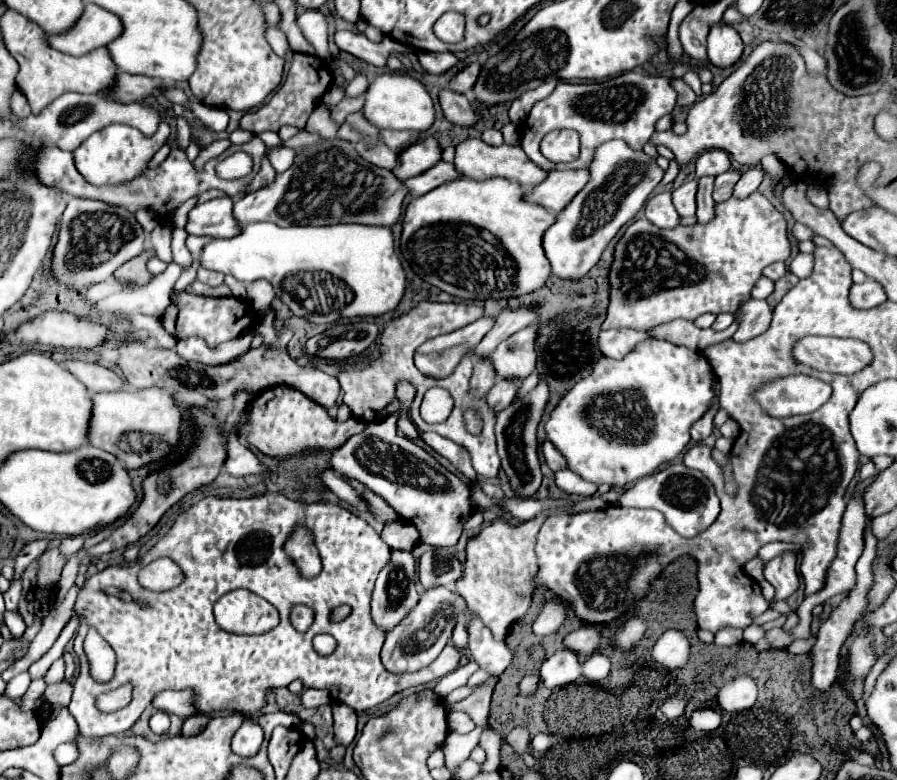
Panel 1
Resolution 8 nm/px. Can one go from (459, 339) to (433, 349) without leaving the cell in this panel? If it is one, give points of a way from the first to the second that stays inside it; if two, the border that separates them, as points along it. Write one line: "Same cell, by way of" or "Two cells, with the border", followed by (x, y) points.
Same cell, by way of (446, 344)

